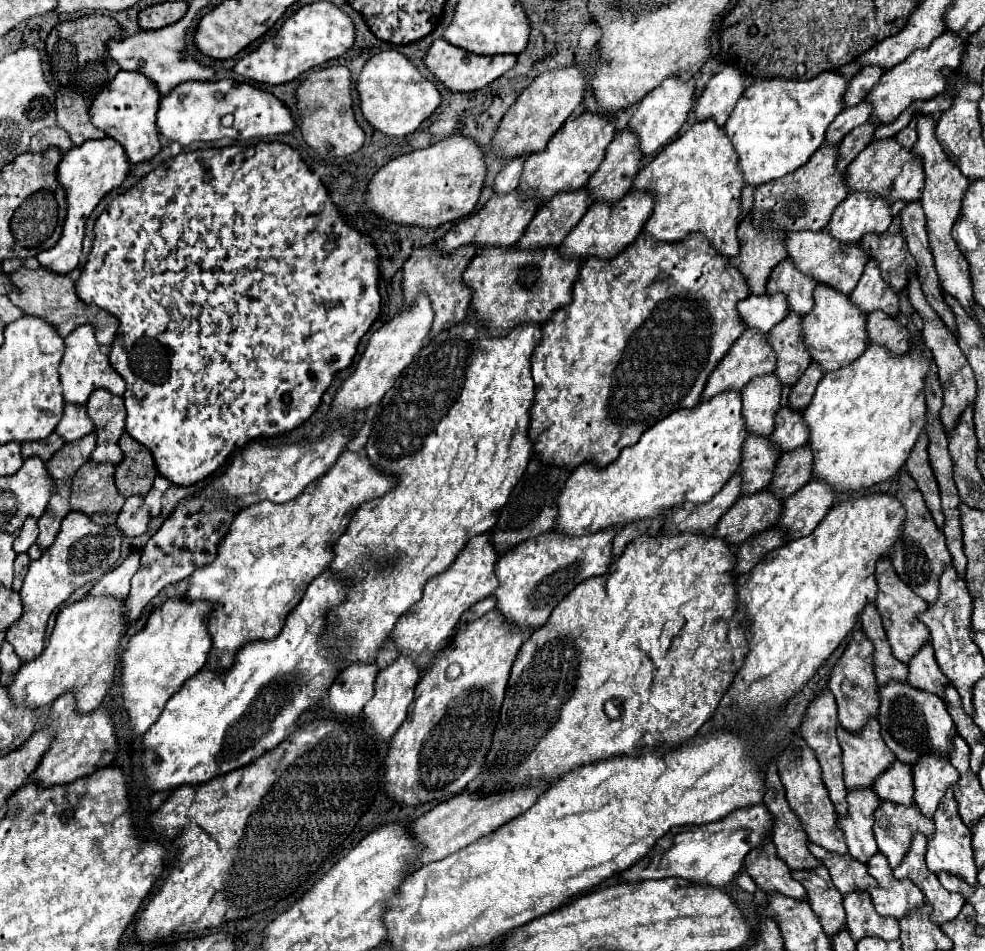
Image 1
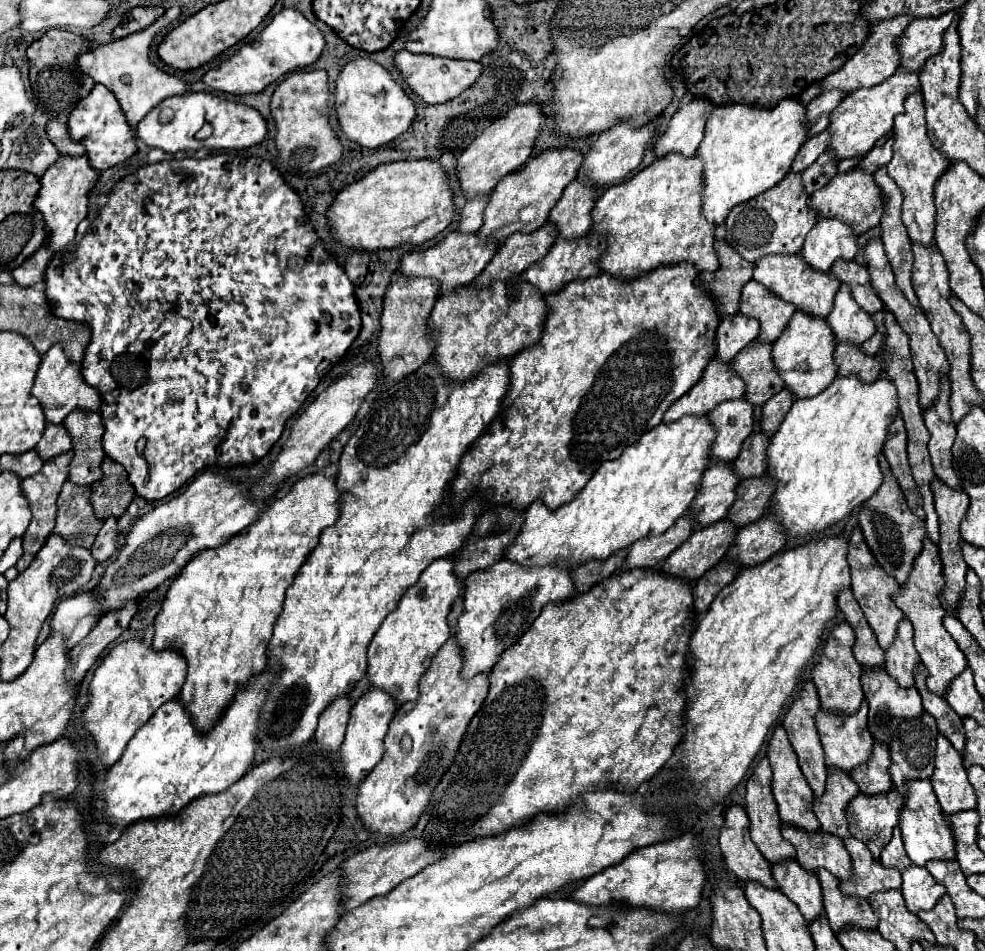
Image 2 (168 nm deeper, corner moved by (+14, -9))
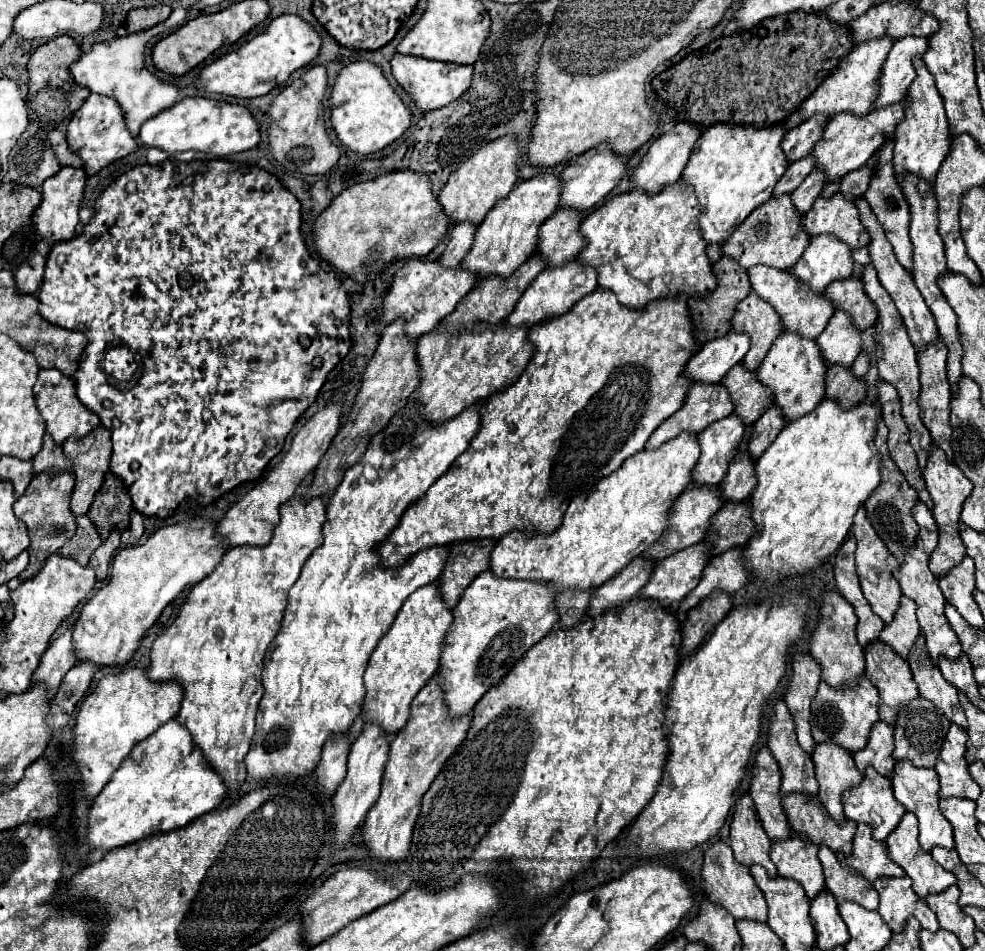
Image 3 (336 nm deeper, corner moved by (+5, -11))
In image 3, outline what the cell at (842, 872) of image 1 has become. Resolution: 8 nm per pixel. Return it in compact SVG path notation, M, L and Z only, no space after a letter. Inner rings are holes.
M790 794L782 798L782 806L790 828L806 842L816 846L824 844L836 854L844 854L846 858L850 856L852 838L856 832L854 822L848 820L844 826L838 826L830 814L822 810L818 798L806 798L802 794Z

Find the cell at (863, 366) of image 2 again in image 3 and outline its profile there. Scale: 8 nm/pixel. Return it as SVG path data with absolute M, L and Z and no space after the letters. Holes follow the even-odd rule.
M828 368L826 396L836 398L844 408L860 404L866 398L866 384L852 374L852 368Z

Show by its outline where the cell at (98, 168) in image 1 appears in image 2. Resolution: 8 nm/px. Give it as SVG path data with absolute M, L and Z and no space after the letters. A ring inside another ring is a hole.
M59 156L59 160L45 170L45 174L39 180L41 190L39 190L37 200L35 200L35 210L43 214L43 222L45 222L45 242L41 244L41 248L31 258L27 258L19 268L15 268L11 272L15 284L39 286L43 282L45 266L49 264L49 260L53 258L55 252L63 250L75 238L77 224L87 216L89 190L93 188L95 180L97 180L97 172L89 166L89 160L85 156L81 156L81 158Z

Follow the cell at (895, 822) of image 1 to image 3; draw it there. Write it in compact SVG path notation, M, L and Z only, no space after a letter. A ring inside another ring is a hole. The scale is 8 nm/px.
M874 768L866 770L866 778L862 780L862 784L858 788L844 792L842 804L844 804L844 814L848 820L852 820L856 824L860 824L860 822L871 824L872 836L878 842L886 842L886 836L890 836L890 832L898 826L898 822L902 820L902 816L906 812L904 806L894 798L894 790L892 790L890 780L880 776Z

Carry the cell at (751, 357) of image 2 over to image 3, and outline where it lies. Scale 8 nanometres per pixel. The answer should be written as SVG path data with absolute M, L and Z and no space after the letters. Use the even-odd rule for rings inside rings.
M742 362L730 368L722 378L722 384L732 396L734 414L742 416L746 424L754 424L774 404L774 392L764 388L756 372L748 370Z

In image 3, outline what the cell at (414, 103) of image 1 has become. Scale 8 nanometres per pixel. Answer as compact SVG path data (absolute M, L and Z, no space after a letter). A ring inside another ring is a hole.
M368 60L350 62L340 70L332 88L330 104L332 126L338 134L338 140L356 154L372 154L386 148L396 138L400 138L412 124L410 108L394 92L382 70Z

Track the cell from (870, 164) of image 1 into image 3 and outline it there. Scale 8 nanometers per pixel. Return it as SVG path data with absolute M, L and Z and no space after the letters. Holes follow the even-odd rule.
M836 192L832 198L816 198L810 212L802 216L802 230L812 236L828 232L844 240L850 248L860 248L870 244L870 236L860 222L856 202Z

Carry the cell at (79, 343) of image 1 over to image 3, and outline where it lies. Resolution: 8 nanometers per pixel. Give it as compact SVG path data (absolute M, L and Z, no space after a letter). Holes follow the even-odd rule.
M56 368L38 372L38 382L34 384L34 398L36 398L42 418L46 422L46 432L54 438L56 444L62 444L68 436L84 436L100 424L98 414L90 412L84 404L80 404L80 400L76 396L74 380L70 376L64 376Z

